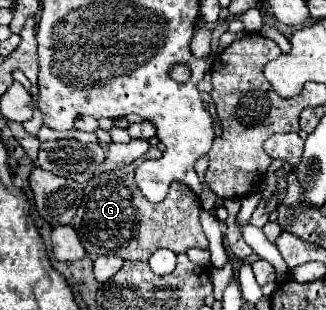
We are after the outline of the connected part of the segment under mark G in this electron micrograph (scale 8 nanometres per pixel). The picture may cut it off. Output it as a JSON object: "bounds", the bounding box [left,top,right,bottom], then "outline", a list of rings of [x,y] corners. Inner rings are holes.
{"bounds":[72,162,208,262],"outline":[[[132,162],[128,166],[122,166],[120,170],[110,170],[104,174],[96,174],[92,176],[86,186],[84,186],[84,198],[80,204],[80,210],[76,212],[72,226],[78,232],[86,252],[90,258],[98,258],[100,254],[104,256],[118,256],[122,260],[142,260],[148,262],[148,258],[158,250],[158,248],[168,248],[174,250],[176,254],[186,252],[190,248],[208,248],[208,240],[202,232],[200,226],[200,198],[188,188],[184,183],[174,182],[169,188],[169,192],[160,202],[148,202],[146,198],[142,198],[138,186],[134,184],[134,170],[138,168],[138,162]]]}

